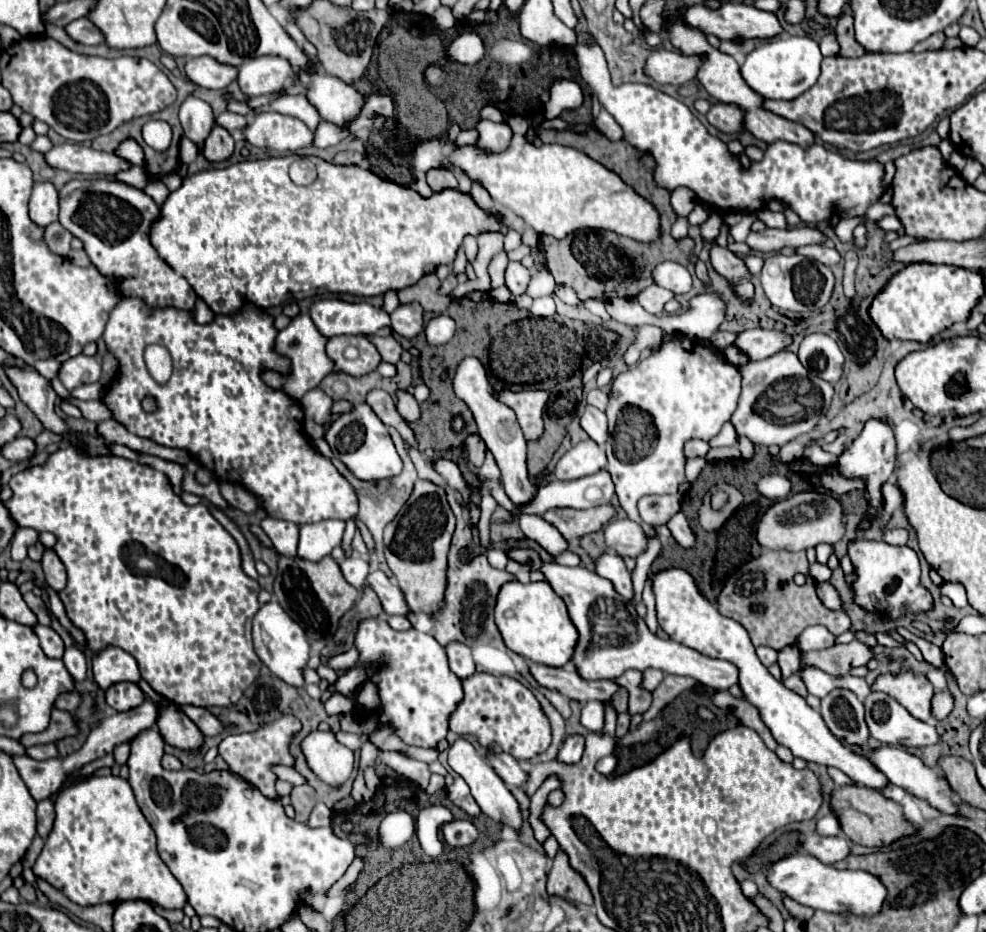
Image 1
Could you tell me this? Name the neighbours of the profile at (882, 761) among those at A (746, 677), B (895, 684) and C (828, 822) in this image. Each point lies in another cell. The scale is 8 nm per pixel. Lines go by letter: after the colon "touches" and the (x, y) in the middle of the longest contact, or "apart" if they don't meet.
A: touches (870, 762)
B: apart
C: apart

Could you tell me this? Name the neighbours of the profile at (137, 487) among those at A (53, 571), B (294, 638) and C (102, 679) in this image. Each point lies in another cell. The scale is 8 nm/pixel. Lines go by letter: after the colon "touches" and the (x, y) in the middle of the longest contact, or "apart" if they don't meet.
A: touches (64, 567)
B: touches (251, 636)
C: touches (124, 651)

